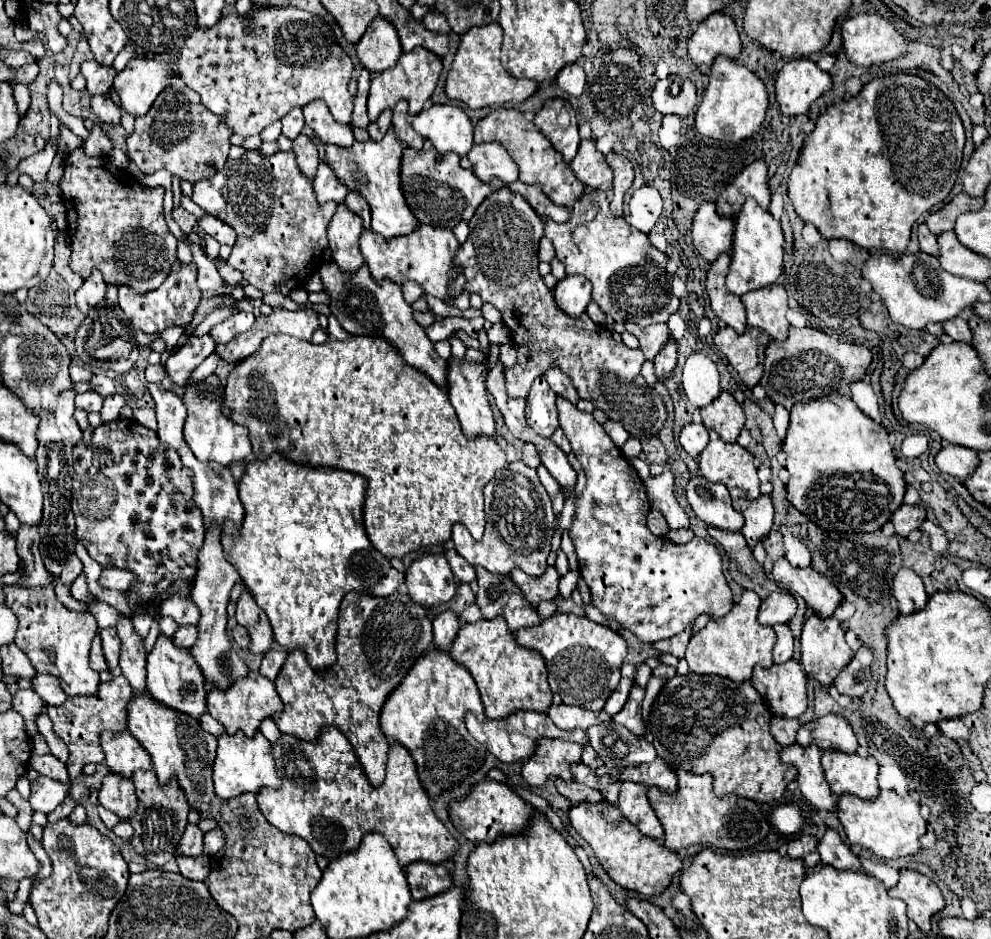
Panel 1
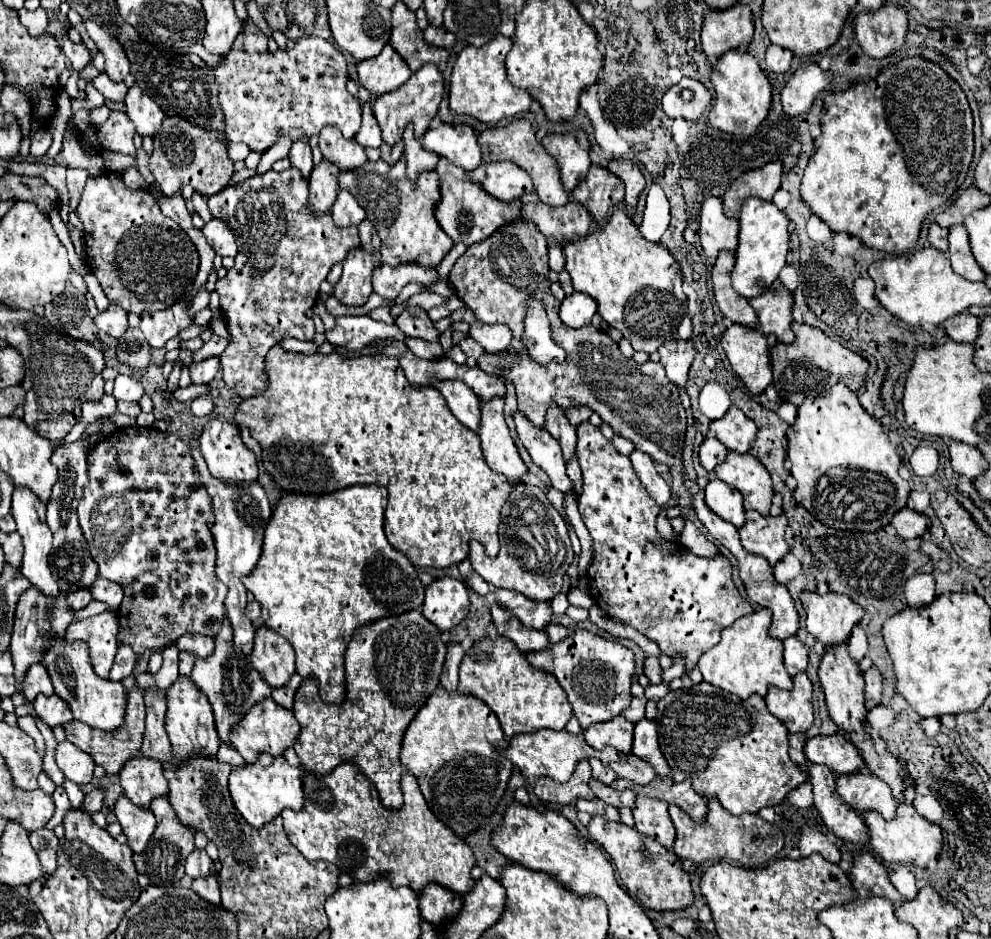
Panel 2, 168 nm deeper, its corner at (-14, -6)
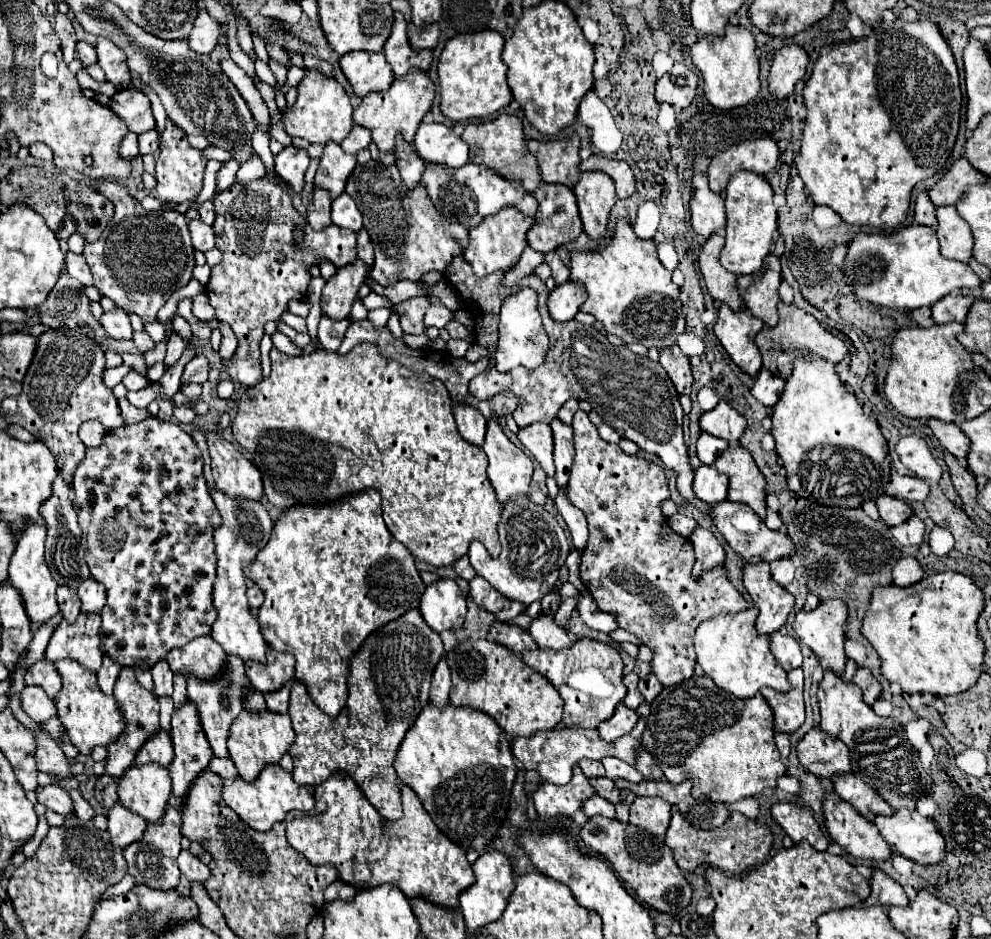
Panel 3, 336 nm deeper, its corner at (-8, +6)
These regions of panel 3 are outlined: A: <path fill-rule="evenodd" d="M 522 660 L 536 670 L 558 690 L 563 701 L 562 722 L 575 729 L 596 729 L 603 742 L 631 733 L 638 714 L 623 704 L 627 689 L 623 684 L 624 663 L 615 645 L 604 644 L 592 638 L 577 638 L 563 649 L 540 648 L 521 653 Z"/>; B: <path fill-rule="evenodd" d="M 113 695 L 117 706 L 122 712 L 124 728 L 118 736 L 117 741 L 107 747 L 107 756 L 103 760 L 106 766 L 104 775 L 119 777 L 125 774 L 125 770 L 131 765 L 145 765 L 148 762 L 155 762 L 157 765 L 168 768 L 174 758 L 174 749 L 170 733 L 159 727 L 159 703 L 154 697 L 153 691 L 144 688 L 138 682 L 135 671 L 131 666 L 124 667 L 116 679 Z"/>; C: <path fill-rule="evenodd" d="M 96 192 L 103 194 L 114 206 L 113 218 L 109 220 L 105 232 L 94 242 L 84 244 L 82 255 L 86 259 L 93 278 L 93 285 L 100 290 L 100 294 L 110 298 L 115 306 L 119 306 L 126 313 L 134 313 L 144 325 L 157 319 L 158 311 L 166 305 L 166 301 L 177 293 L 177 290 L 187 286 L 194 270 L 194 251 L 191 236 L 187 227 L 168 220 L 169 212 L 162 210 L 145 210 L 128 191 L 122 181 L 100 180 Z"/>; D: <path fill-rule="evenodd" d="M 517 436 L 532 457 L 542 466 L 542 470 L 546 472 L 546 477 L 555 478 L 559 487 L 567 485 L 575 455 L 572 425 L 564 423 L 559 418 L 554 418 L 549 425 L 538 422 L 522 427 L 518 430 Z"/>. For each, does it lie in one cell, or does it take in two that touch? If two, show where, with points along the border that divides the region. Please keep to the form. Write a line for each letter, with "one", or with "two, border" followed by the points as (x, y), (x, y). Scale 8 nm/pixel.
A: two, border (622, 703), (619, 702), (611, 715), (594, 728)
B: two, border (159, 727), (137, 750), (132, 761), (133, 764)
C: one
D: two, border (549, 424), (552, 433), (553, 476)

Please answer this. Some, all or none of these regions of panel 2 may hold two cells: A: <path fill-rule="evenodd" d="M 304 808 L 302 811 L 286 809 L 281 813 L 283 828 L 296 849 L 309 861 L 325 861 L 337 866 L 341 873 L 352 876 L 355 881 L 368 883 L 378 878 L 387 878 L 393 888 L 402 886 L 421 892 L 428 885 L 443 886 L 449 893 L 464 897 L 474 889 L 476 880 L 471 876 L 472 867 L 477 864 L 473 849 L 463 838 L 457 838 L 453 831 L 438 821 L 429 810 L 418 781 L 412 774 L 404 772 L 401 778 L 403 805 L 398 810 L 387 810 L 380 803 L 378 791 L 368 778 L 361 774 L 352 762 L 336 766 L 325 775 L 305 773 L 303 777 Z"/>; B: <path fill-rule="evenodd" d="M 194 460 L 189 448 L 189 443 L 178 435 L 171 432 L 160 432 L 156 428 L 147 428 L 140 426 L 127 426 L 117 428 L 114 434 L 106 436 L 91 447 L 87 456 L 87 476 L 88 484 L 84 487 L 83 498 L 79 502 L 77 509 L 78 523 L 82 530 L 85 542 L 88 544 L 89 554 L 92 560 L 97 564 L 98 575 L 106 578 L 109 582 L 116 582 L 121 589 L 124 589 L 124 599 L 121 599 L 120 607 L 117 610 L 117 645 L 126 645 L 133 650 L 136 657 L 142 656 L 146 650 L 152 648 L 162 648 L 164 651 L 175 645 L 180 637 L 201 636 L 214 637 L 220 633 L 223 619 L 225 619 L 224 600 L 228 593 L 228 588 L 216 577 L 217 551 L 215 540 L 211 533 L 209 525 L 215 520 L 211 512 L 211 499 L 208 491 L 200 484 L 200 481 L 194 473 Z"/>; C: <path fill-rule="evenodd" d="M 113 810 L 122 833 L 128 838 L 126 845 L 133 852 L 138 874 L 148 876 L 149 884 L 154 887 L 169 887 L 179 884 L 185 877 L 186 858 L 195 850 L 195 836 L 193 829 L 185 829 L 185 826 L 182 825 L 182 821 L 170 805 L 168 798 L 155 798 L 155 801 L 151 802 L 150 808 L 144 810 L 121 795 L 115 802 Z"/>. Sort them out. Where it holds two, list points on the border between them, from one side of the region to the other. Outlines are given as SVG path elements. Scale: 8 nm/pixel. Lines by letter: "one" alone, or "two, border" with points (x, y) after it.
A: one
B: one
C: two, border (149, 809), (155, 818), (155, 827), (143, 850), (133, 853)

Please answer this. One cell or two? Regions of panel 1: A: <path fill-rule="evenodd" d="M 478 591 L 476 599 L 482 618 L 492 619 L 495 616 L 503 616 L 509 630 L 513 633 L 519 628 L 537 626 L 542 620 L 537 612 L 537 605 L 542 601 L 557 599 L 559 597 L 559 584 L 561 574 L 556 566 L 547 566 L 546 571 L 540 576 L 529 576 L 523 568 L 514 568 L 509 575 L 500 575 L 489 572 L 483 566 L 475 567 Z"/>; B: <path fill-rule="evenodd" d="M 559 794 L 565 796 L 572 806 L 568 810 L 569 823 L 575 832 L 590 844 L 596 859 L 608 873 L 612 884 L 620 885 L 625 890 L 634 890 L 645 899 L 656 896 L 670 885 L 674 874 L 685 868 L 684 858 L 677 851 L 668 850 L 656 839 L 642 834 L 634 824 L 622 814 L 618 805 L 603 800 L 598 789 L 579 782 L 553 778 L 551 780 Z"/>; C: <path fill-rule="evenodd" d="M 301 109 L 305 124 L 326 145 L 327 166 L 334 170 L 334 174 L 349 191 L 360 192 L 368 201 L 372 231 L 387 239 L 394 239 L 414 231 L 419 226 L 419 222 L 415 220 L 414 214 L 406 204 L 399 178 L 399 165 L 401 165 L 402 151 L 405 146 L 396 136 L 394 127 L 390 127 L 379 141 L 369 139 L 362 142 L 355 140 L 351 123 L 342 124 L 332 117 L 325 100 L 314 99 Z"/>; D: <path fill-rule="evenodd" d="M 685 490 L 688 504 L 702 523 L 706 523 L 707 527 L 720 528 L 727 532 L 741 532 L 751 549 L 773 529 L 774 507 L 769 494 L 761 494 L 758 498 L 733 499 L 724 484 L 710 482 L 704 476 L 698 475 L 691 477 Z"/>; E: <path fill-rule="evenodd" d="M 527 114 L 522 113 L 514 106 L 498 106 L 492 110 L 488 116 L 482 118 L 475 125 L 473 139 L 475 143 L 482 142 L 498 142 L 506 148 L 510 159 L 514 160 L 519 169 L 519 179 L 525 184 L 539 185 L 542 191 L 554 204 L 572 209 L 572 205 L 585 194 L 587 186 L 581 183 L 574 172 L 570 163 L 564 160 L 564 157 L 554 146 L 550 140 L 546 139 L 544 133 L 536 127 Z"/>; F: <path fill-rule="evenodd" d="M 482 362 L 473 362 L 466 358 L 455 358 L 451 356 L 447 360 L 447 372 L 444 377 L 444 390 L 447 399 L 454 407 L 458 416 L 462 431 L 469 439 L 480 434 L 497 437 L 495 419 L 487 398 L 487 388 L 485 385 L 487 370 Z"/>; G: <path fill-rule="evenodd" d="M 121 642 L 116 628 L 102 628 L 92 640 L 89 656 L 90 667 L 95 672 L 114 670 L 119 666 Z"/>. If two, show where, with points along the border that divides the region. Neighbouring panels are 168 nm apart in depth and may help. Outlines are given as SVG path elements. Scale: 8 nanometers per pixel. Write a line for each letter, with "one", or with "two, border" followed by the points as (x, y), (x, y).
A: two, border (509, 574), (525, 599), (536, 607)
B: two, border (602, 798), (600, 802), (582, 801), (572, 805)
C: two, border (355, 140), (347, 147), (329, 142), (325, 144)
D: two, border (733, 499), (731, 505), (741, 514), (744, 520), (741, 531)
E: one
F: one
G: two, border (98, 634), (103, 652), (109, 670)

